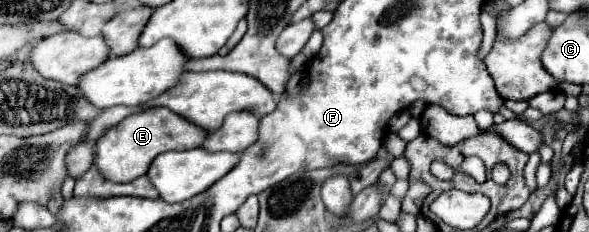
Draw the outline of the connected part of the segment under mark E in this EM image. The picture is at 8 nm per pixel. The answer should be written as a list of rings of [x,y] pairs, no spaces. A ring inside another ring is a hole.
[[[143,109],[143,113],[133,113],[125,117],[115,129],[109,129],[95,145],[95,165],[105,179],[115,183],[127,183],[147,173],[151,161],[165,151],[183,151],[201,147],[207,139],[207,131],[191,121],[183,121],[177,113],[169,109]]]

